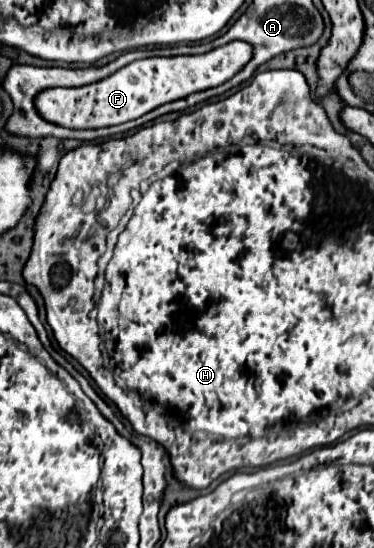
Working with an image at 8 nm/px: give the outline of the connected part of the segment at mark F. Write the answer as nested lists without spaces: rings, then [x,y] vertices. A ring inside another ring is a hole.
[[[241,40],[229,42],[221,48],[199,56],[173,56],[173,58],[143,58],[127,64],[105,80],[79,88],[49,88],[35,96],[35,108],[47,122],[85,130],[105,128],[135,120],[153,108],[179,100],[193,92],[201,92],[231,80],[251,60],[253,46]]]

